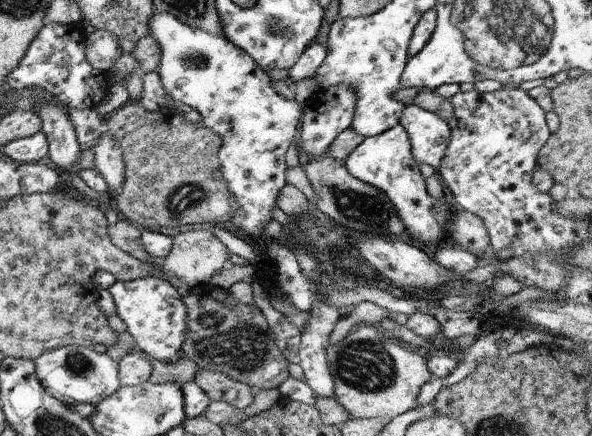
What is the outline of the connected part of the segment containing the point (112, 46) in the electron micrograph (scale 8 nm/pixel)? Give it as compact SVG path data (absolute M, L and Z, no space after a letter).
M88 30L85 35L85 61L95 71L106 73L119 59L122 49L117 40L108 31Z

